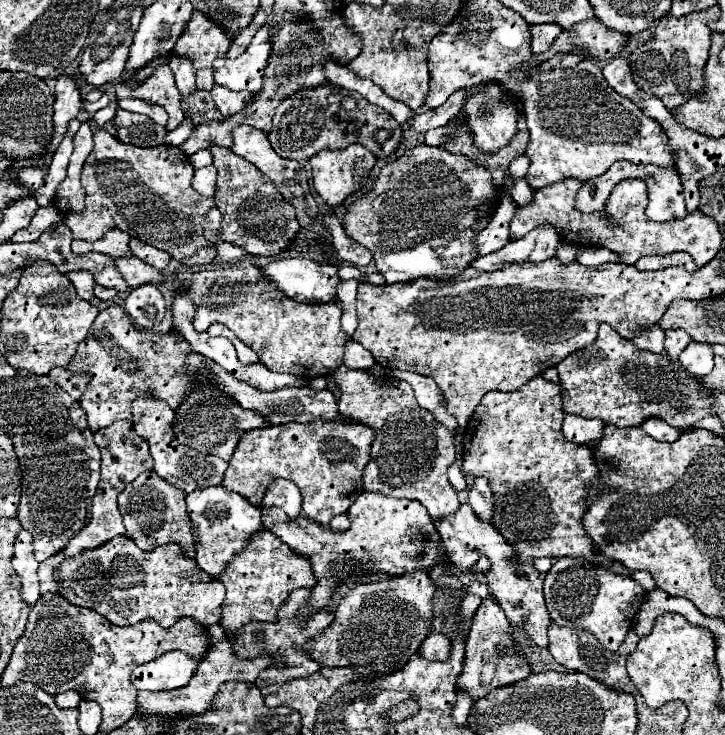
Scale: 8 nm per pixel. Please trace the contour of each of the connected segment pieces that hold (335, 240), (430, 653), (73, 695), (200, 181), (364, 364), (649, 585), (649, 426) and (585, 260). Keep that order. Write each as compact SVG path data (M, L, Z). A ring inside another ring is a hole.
M324 215L324 227L330 231L332 235L332 245L338 253L340 259L356 265L356 267L366 267L370 261L372 261L372 253L358 245L356 241L352 241L346 233L344 233L344 227L340 223L340 219L336 215Z
M430 633L418 651L428 661L446 661L450 655L450 639L442 633Z
M64 691L64 693L56 695L54 699L56 699L58 707L62 707L62 709L70 709L70 707L78 707L78 703L80 703L82 697L80 697L76 691Z
M212 165L194 171L192 187L194 187L200 195L212 197L212 195L214 195L214 185L216 185L216 169L214 169Z
M354 339L348 341L346 345L346 353L344 353L344 365L348 369L370 369L374 365L374 357L372 353L368 353L364 347L360 347Z
M634 571L634 573L632 573L632 579L638 581L646 591L654 591L654 589L656 589L652 575L648 575L646 571Z
M658 417L646 419L646 421L642 423L642 429L644 429L650 437L654 437L656 441L672 443L672 441L676 441L676 439L680 437L680 431L676 431L674 427L670 427L666 421L662 421L662 419L658 419Z
M578 249L576 253L576 261L582 263L582 265L604 265L604 263L614 263L614 261L620 261L620 257L608 249Z

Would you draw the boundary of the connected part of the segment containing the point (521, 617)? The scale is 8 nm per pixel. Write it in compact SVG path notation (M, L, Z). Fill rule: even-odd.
M460 505L460 509L450 515L444 517L440 521L434 523L442 541L444 541L444 549L452 561L454 567L458 567L462 573L470 573L472 567L476 565L476 561L484 555L490 559L490 569L486 571L486 585L480 581L474 581L468 587L468 593L474 593L478 597L486 597L488 589L490 593L496 597L498 605L504 609L508 621L520 629L524 629L524 633L528 635L528 639L538 645L538 647L548 647L548 625L550 625L550 615L546 611L544 605L544 595L542 595L542 585L544 585L544 573L536 571L530 563L518 563L516 557L512 557L512 545L508 545L504 541L504 537L488 523L480 521L470 505Z

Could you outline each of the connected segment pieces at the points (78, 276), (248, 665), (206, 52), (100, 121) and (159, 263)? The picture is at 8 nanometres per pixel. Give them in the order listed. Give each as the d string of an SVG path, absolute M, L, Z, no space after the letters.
M72 271L72 273L68 273L66 275L72 283L76 283L76 293L82 297L82 299L86 299L86 301L90 301L92 299L92 289L94 289L94 277L88 273L88 271Z
M228 639L212 645L206 653L206 657L200 661L194 677L190 679L188 685L180 687L180 689L172 689L172 691L160 691L160 693L152 693L152 691L138 691L138 711L142 715L146 713L156 713L156 715L164 715L168 719L178 717L178 715L200 715L204 711L208 711L210 701L214 699L218 687L226 681L244 681L244 683L254 683L256 675L268 667L272 663L272 657L262 655L256 657L252 661L242 661L234 655L232 645Z
M194 11L188 29L174 47L174 55L190 59L196 69L198 89L210 91L214 87L212 63L218 57L226 57L228 45L228 33L220 25L210 21L204 13Z
M112 101L112 103L110 103L106 109L100 109L100 111L96 111L96 113L94 113L94 121L96 121L96 125L98 125L98 127L102 127L104 123L108 123L108 121L114 117L116 109L118 109L118 107L116 107L116 103Z
M130 239L130 249L132 249L132 253L138 259L142 259L144 263L148 263L148 265L160 269L160 271L166 269L168 263L170 263L170 259L172 259L166 251L160 251L156 247L150 247L150 245L146 245L146 243L138 241L138 239Z

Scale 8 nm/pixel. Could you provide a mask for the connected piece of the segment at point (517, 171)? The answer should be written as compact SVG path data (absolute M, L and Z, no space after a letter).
M520 155L520 157L516 157L516 161L512 161L512 165L508 167L508 171L512 173L512 177L522 177L522 175L526 175L528 165L530 165L528 157L526 155Z

